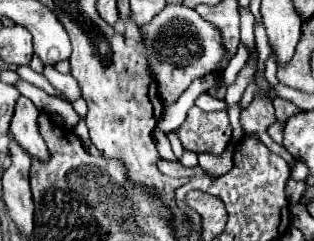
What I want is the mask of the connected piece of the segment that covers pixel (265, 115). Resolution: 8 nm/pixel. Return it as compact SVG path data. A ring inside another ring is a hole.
M256 96L242 112L240 112L240 124L244 128L244 132L248 134L258 134L260 140L266 144L266 148L278 156L282 156L288 164L294 160L288 150L280 144L276 144L270 136L268 136L268 126L272 126L276 122L274 118L274 108L272 108L272 102L268 98L262 98L262 96Z

